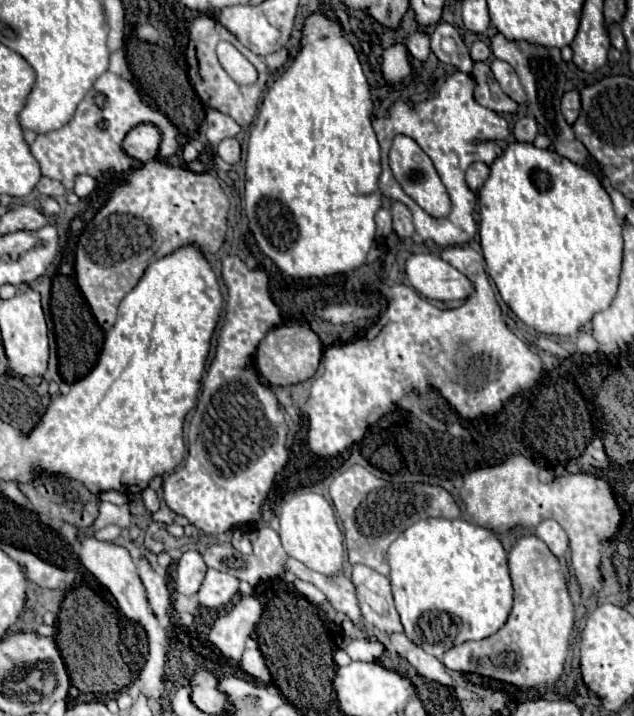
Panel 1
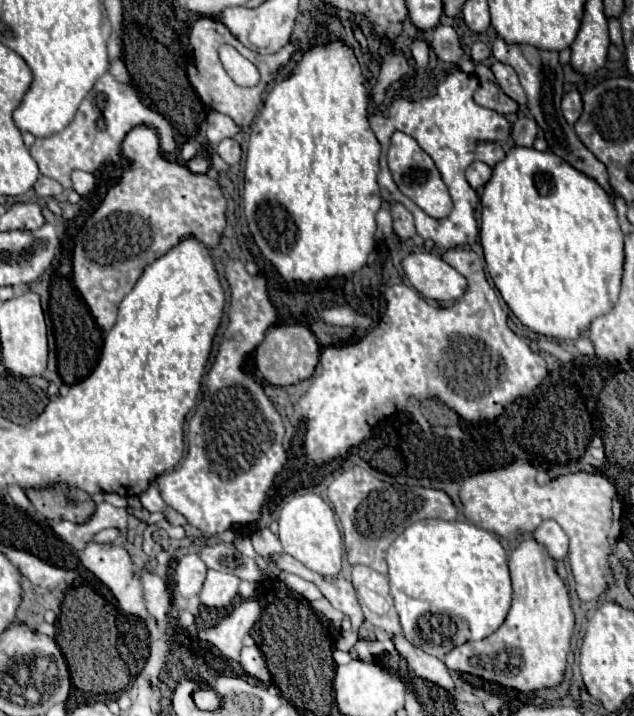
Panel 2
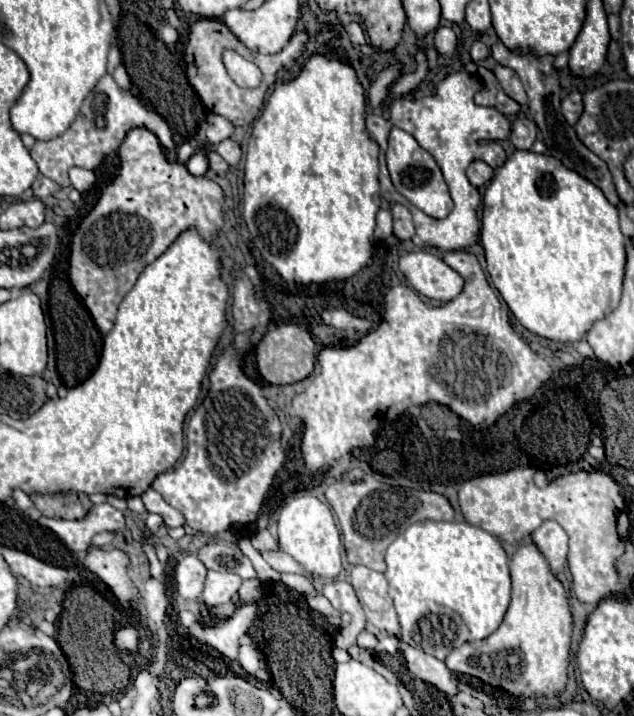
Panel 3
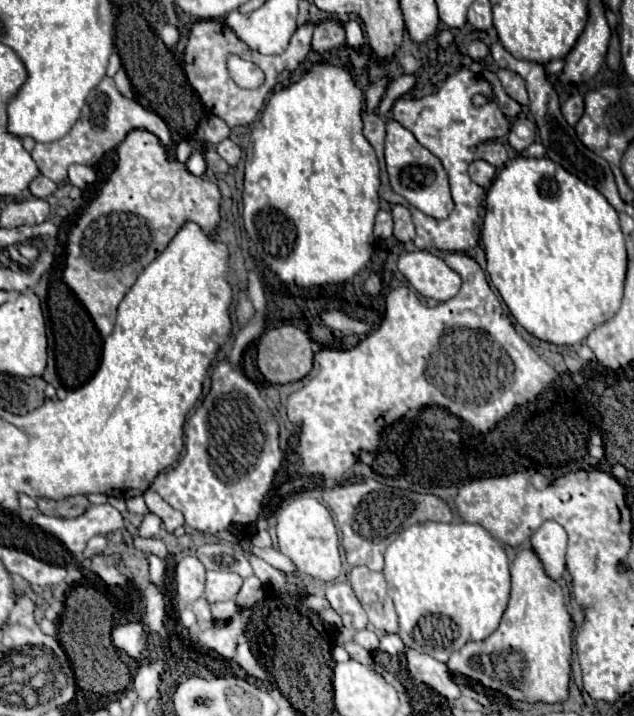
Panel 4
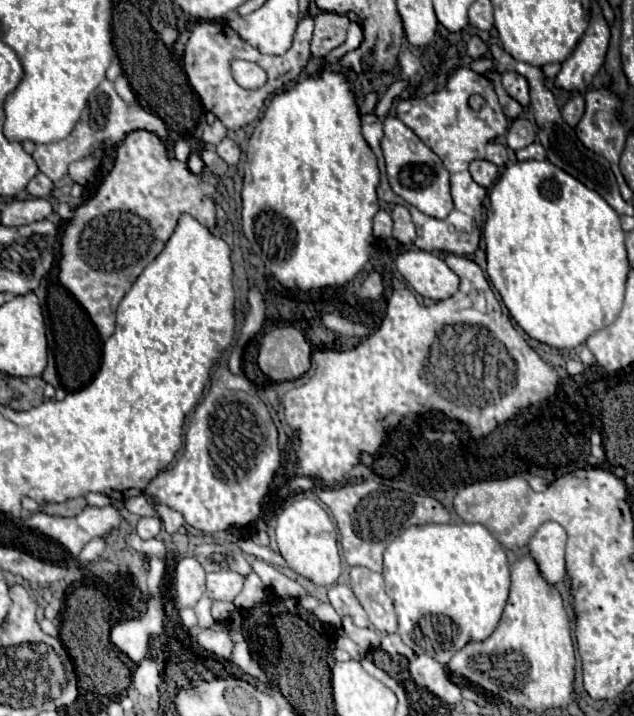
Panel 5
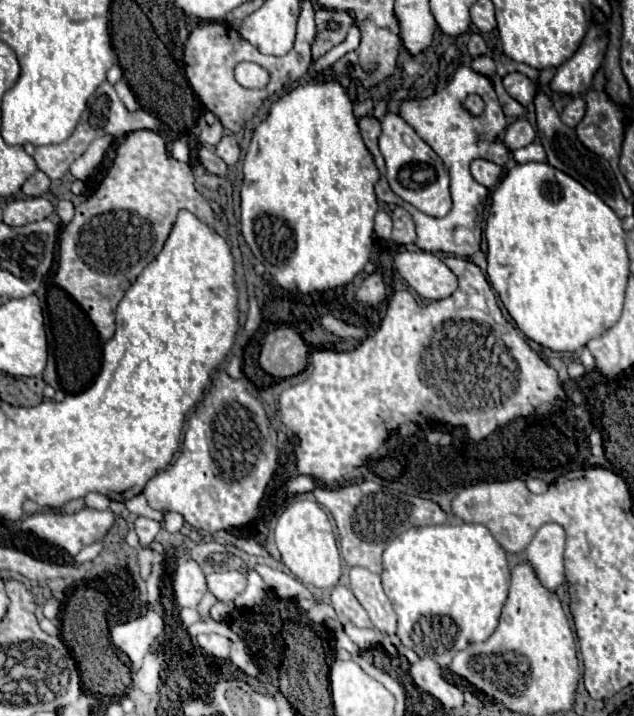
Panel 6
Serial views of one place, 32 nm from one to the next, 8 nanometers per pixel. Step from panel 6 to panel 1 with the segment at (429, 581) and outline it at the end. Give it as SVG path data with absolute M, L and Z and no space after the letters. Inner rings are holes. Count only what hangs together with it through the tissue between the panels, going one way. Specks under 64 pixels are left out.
M430 518L406 528L388 548L390 584L406 636L442 658L452 646L498 632L512 608L506 552L494 532L468 520Z

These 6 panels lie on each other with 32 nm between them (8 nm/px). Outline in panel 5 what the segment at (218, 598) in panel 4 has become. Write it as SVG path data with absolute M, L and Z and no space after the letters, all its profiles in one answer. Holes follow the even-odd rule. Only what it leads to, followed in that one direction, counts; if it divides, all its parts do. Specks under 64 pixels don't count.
M212 572L206 576L208 596L214 600L232 602L244 586L244 576L238 572Z

